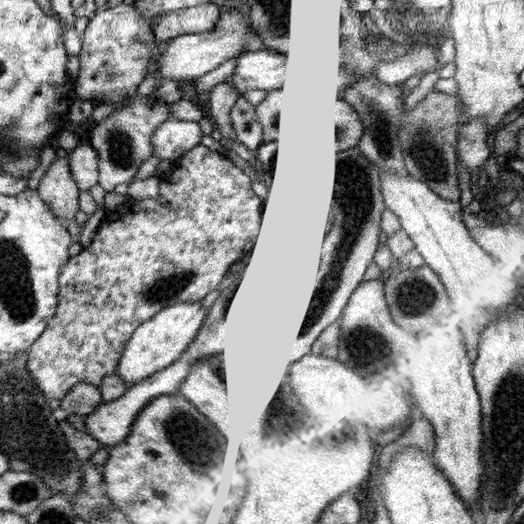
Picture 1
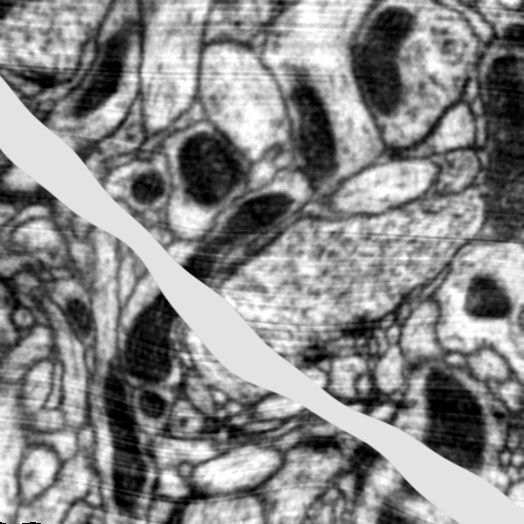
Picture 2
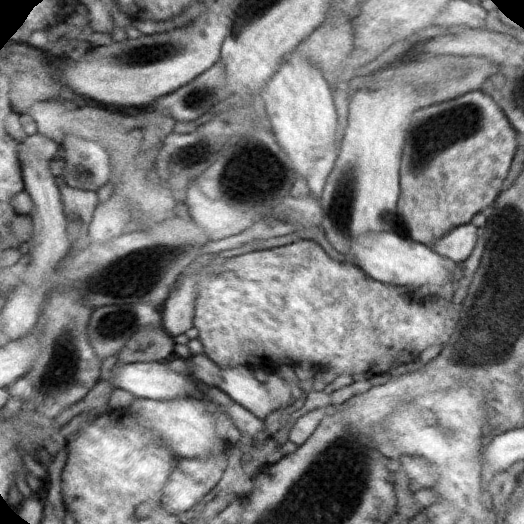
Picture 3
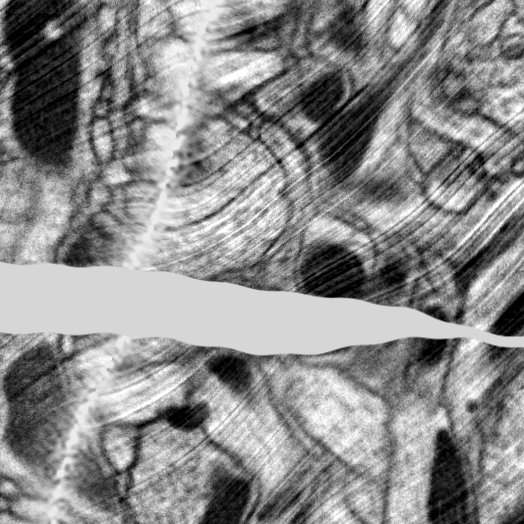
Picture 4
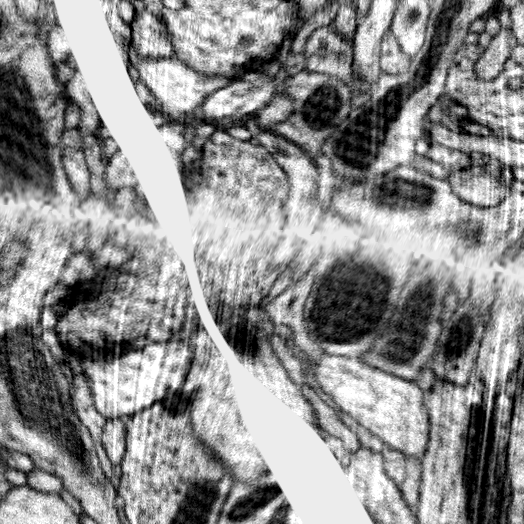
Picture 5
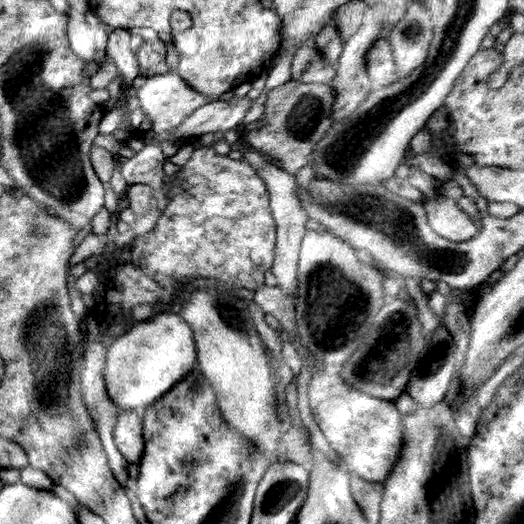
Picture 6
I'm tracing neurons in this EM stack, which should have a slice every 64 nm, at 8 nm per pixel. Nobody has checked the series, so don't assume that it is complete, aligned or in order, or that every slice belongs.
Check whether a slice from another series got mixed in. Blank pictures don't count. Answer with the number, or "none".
none

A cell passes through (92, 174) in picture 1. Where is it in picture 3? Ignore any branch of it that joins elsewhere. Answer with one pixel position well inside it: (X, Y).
(299, 431)

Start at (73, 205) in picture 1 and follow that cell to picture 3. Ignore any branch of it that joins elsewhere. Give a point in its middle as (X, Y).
(514, 299)

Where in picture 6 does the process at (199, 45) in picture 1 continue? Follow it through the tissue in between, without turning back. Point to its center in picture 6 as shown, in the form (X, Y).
(166, 99)

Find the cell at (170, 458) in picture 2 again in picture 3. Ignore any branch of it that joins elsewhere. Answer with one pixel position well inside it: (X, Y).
(154, 378)

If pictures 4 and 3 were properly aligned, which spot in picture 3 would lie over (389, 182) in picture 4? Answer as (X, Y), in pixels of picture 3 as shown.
(126, 216)

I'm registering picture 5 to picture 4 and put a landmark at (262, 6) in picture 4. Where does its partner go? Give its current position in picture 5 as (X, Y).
(263, 34)

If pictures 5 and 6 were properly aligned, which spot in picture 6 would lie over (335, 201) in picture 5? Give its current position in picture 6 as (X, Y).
(318, 210)

